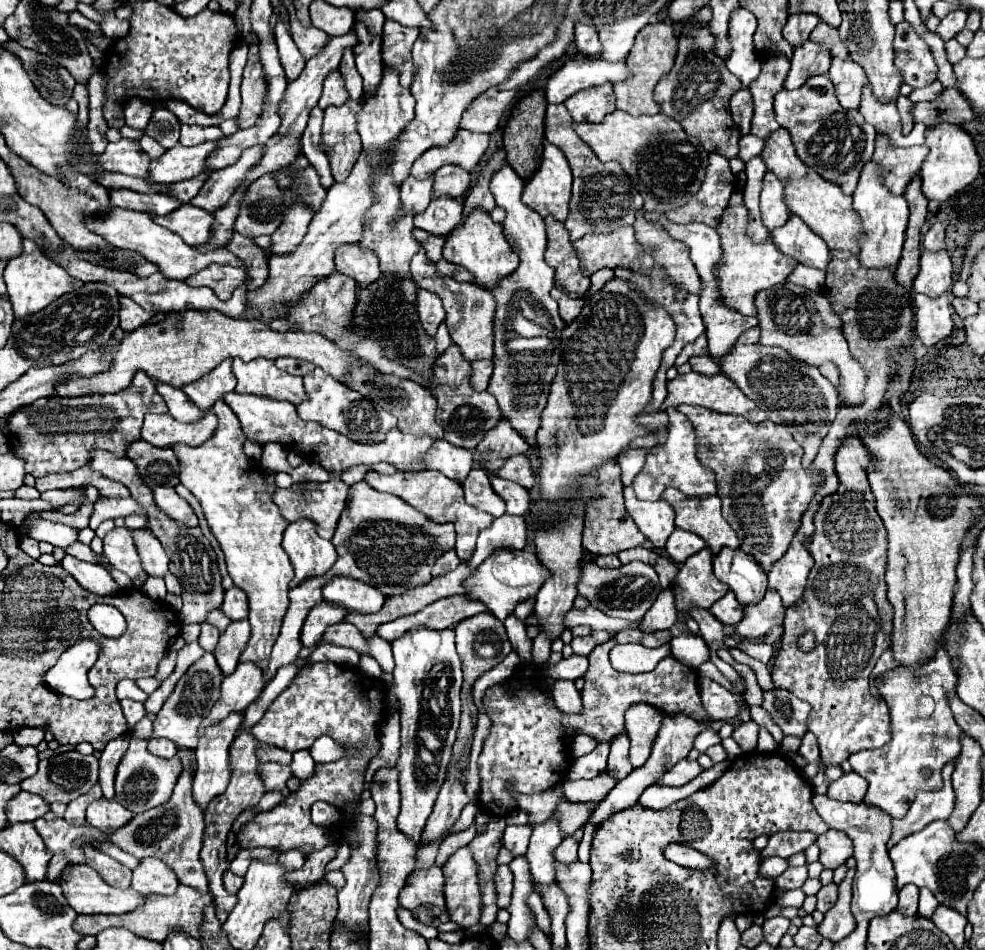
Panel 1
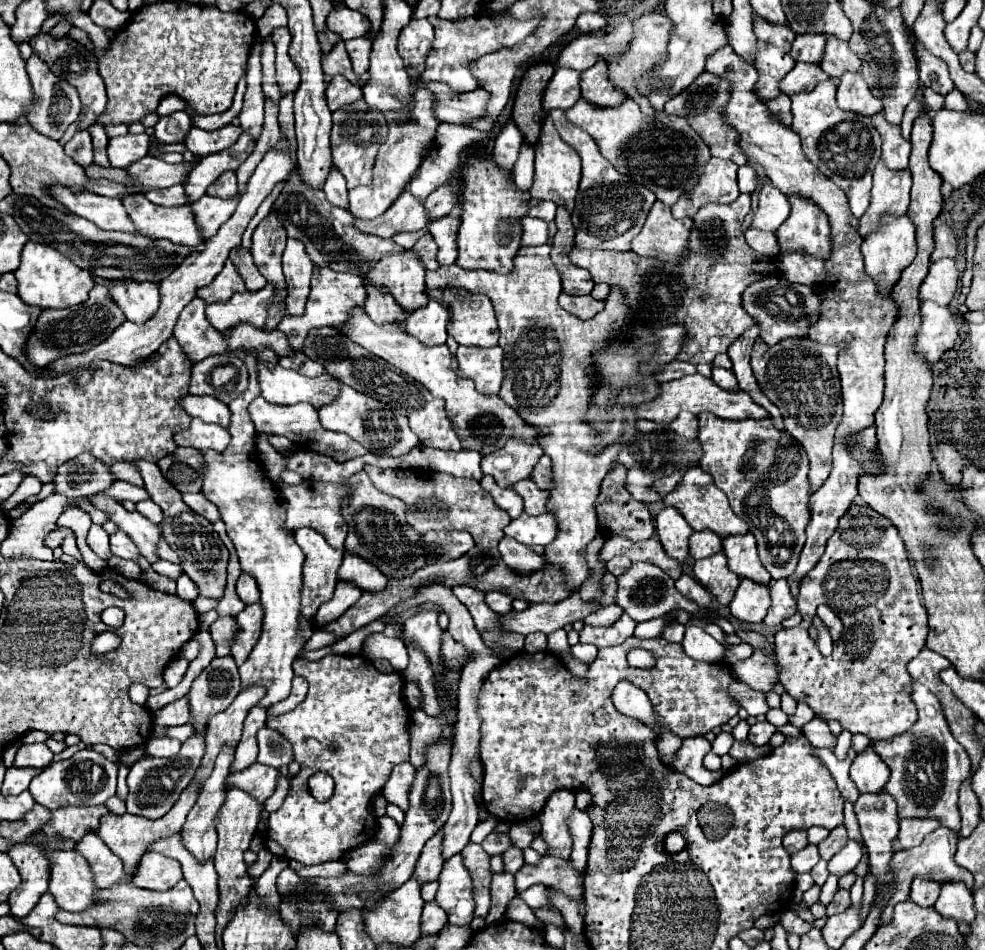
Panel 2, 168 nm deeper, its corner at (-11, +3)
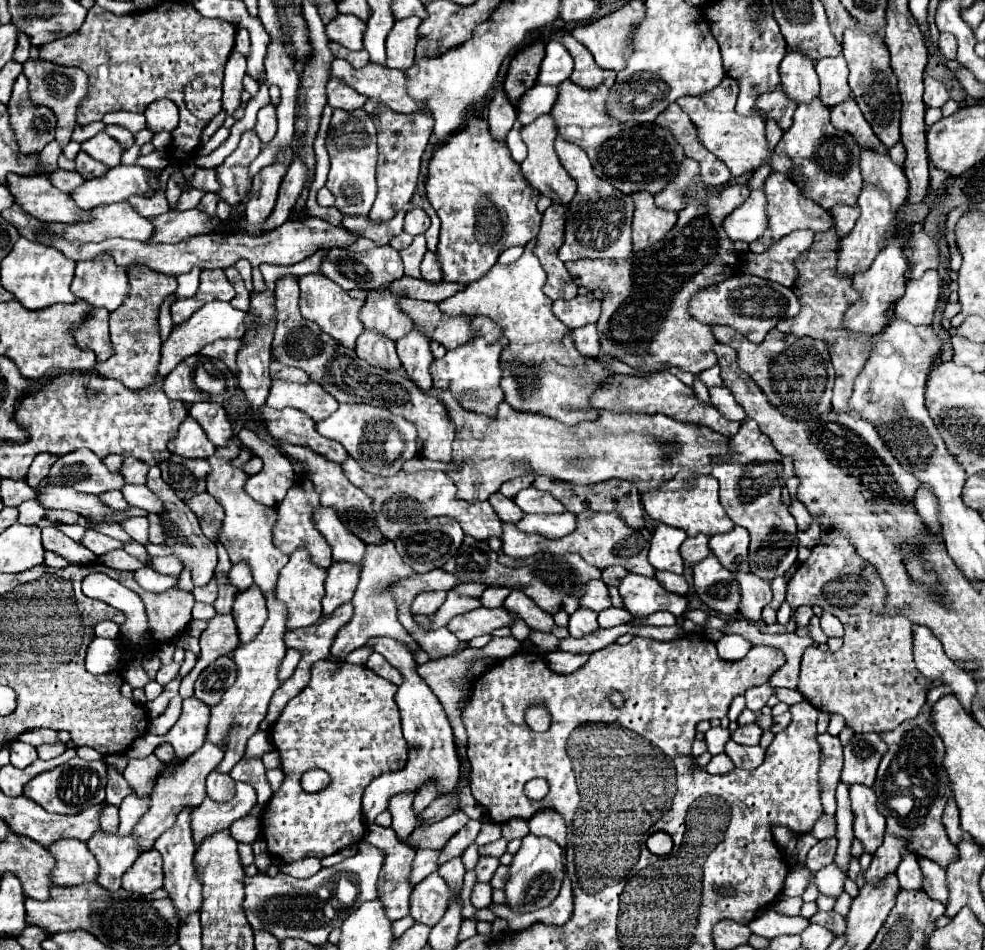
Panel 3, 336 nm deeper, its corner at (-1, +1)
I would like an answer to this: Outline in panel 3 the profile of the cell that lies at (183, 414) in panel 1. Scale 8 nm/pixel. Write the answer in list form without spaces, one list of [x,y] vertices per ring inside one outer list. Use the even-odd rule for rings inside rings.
[[[193,403],[189,415],[203,427],[207,437],[215,447],[225,445],[233,437],[233,427],[229,415],[219,403]]]

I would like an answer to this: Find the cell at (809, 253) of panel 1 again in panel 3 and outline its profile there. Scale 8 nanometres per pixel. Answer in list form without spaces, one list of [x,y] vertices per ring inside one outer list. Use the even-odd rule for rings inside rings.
[[[769,175],[765,179],[765,195],[767,195],[767,211],[769,211],[769,227],[767,231],[749,245],[749,249],[753,253],[763,253],[767,251],[773,243],[777,243],[781,237],[789,235],[791,231],[797,231],[797,229],[813,229],[813,231],[827,231],[831,227],[831,217],[829,213],[819,207],[813,199],[805,197],[803,191],[791,183],[791,179],[787,179],[785,175]]]

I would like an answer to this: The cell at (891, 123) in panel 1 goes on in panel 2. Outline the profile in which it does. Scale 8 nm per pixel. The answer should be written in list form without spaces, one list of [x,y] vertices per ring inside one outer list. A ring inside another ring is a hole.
[[[883,113],[873,115],[873,125],[875,125],[875,129],[879,131],[879,135],[883,139],[881,159],[887,165],[887,169],[907,169],[911,143],[901,137],[901,127],[889,125],[885,121]]]

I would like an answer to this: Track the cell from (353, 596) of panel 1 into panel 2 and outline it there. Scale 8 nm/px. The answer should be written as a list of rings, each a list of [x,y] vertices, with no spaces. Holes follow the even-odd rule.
[[[353,553],[343,555],[343,563],[339,569],[339,579],[353,581],[363,591],[381,591],[387,585],[387,577],[375,569],[369,561],[363,561],[363,557],[355,557]]]

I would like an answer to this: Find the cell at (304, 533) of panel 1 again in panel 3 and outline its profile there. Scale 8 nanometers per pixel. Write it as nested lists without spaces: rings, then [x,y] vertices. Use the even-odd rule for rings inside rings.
[[[299,547],[291,553],[291,559],[281,569],[279,583],[277,583],[277,599],[281,599],[289,607],[289,629],[309,627],[321,617],[321,599],[325,595],[325,577],[327,577],[327,571],[309,559],[309,551],[305,547]]]

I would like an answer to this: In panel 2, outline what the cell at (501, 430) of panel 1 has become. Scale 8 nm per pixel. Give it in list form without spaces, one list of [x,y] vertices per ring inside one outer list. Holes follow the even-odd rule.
[[[507,441],[507,445],[491,455],[485,455],[481,461],[483,473],[495,477],[495,481],[509,489],[515,481],[531,477],[531,469],[535,461],[543,455],[543,449],[537,443],[523,443],[523,441]]]

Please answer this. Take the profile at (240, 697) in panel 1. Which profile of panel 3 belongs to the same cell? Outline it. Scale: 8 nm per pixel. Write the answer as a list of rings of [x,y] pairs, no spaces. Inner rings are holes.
[[[207,739],[205,745],[189,757],[189,761],[181,763],[175,769],[175,773],[169,773],[169,775],[165,775],[165,777],[161,777],[157,781],[157,785],[155,785],[155,789],[151,793],[151,805],[149,805],[147,815],[141,817],[141,823],[137,823],[137,827],[133,829],[133,833],[141,839],[141,847],[145,851],[153,847],[155,839],[161,833],[165,833],[169,827],[173,827],[173,823],[175,823],[181,807],[185,807],[185,803],[193,803],[193,807],[197,807],[201,803],[201,799],[207,795],[205,793],[205,779],[221,763],[223,755],[225,755],[225,747],[223,745],[215,745],[215,743],[211,743]]]

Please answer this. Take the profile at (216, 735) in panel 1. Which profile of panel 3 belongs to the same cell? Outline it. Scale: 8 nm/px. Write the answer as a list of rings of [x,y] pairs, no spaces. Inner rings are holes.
[[[185,807],[175,825],[165,831],[157,841],[155,841],[155,849],[163,855],[163,869],[165,869],[165,889],[169,891],[169,895],[173,895],[173,903],[177,903],[179,911],[181,911],[181,921],[183,915],[187,915],[189,911],[199,911],[201,909],[201,879],[199,879],[199,871],[195,867],[195,839],[193,839],[193,831],[191,831],[191,807]]]

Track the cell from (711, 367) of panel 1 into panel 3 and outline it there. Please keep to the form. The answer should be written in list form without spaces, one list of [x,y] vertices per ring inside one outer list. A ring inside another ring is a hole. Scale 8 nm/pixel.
[[[719,385],[719,387],[709,387],[709,397],[711,397],[711,403],[721,411],[721,415],[725,415],[727,419],[737,419],[737,421],[745,421],[747,415],[745,411],[741,409],[741,405],[735,401],[733,393],[725,387],[725,385]]]

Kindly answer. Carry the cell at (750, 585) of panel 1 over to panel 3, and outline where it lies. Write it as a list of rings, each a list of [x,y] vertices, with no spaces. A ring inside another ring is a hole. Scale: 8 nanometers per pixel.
[[[735,527],[729,533],[715,535],[709,541],[711,551],[717,555],[721,565],[733,573],[749,571],[747,563],[747,547],[749,547],[749,533],[743,527]]]

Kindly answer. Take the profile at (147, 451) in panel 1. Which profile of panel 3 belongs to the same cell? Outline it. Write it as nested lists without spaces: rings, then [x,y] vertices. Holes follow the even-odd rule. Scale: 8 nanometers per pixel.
[[[173,455],[171,459],[159,463],[159,469],[165,483],[183,501],[205,491],[205,477],[209,473],[209,463],[205,459],[183,459]]]

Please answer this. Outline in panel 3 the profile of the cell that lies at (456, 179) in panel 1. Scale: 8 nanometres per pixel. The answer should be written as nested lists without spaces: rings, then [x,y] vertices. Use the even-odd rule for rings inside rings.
[[[415,207],[405,215],[405,231],[411,235],[425,233],[429,229],[429,225],[431,225],[431,219],[421,207]]]

